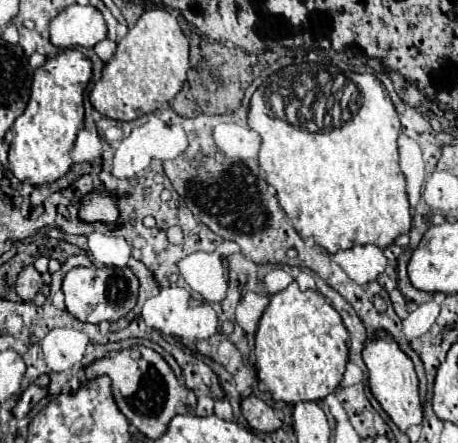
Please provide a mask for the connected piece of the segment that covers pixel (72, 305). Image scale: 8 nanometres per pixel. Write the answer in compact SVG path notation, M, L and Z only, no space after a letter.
M75 267L63 279L67 311L79 321L101 323L125 317L137 303L139 279L129 267Z

